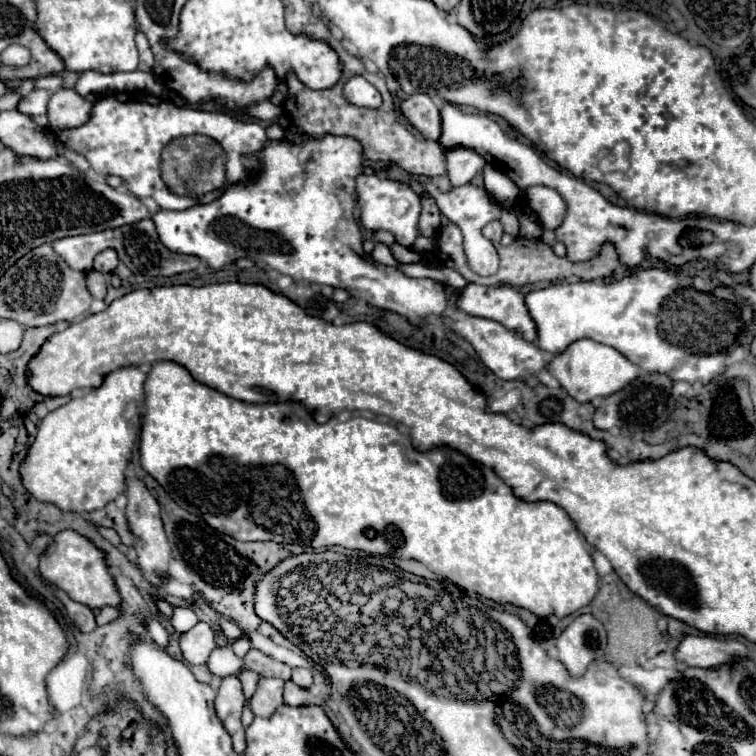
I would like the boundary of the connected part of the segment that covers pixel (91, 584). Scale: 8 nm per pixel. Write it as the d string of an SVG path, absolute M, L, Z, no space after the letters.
M63 530L57 536L53 536L47 550L39 556L39 574L45 582L61 588L63 592L67 592L71 600L85 604L91 610L101 606L119 608L119 592L109 574L103 552L97 550L85 536L73 530Z

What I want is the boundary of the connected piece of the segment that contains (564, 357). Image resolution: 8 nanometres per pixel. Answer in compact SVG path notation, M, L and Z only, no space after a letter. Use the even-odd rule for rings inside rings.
M593 340L573 342L563 354L555 356L549 362L547 370L561 382L567 394L573 396L577 402L593 402L595 398L611 396L625 388L625 384L631 384L641 374L641 370L635 364L631 364L621 352Z

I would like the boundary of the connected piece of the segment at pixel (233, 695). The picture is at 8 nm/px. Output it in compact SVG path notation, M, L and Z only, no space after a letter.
M235 676L223 678L217 698L215 698L215 712L223 722L225 730L233 740L233 750L243 754L245 750L245 728L241 724L241 710L243 710L243 692L241 682Z

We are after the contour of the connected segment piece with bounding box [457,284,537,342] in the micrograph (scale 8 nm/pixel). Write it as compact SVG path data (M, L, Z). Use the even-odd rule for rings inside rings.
M469 284L459 292L459 308L471 316L495 320L525 340L537 340L537 326L525 306L525 298L513 286Z

